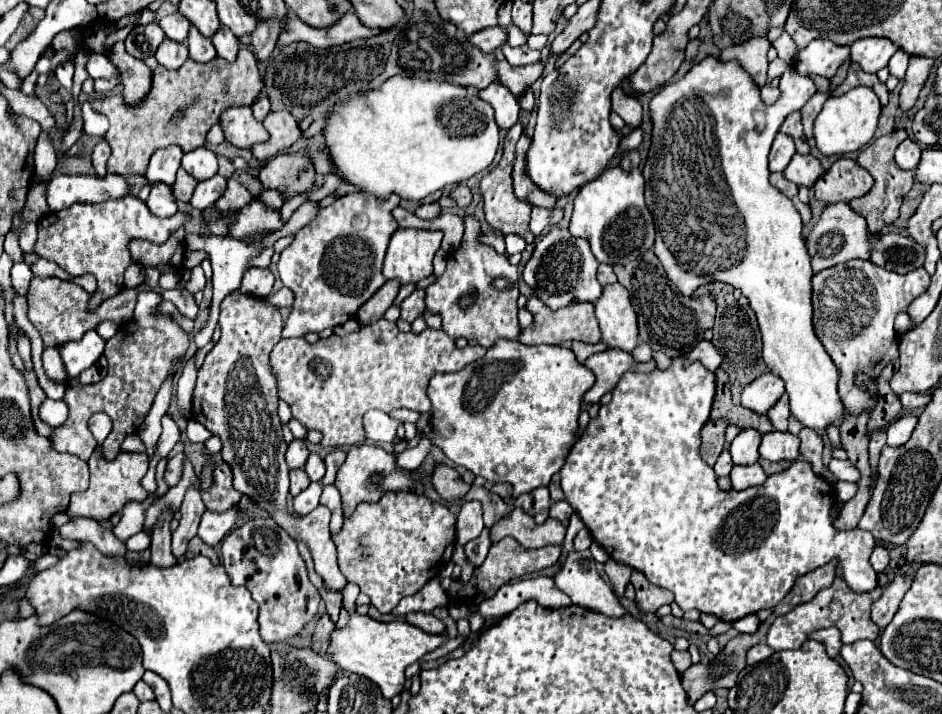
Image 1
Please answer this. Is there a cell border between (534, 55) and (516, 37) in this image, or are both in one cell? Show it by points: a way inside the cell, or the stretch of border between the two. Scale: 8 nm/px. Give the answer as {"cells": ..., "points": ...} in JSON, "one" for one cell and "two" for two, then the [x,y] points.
{"cells":"two","points":[[507,43],[514,47],[519,47],[527,43]]}

